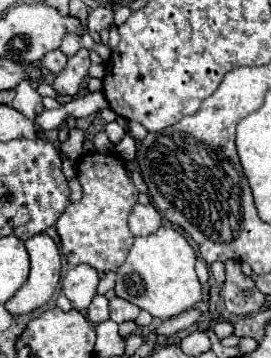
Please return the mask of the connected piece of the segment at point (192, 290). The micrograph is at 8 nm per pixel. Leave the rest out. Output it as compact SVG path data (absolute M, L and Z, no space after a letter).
M160 227L154 235L136 237L124 265L116 271L116 295L162 321L176 317L202 299L202 285L194 273L194 263L196 255L188 241L178 231Z

